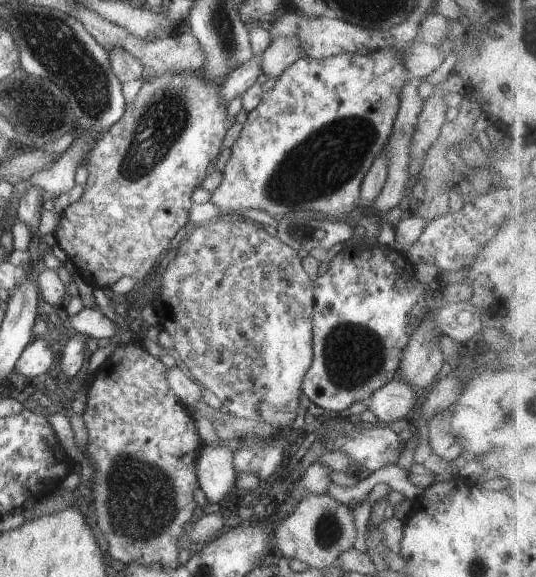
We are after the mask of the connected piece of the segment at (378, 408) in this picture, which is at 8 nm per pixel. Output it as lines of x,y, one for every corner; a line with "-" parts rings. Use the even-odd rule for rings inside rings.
396,378
374,391
367,401
367,407
381,424
386,425
400,419
408,419
415,411
417,398
418,393
409,382

